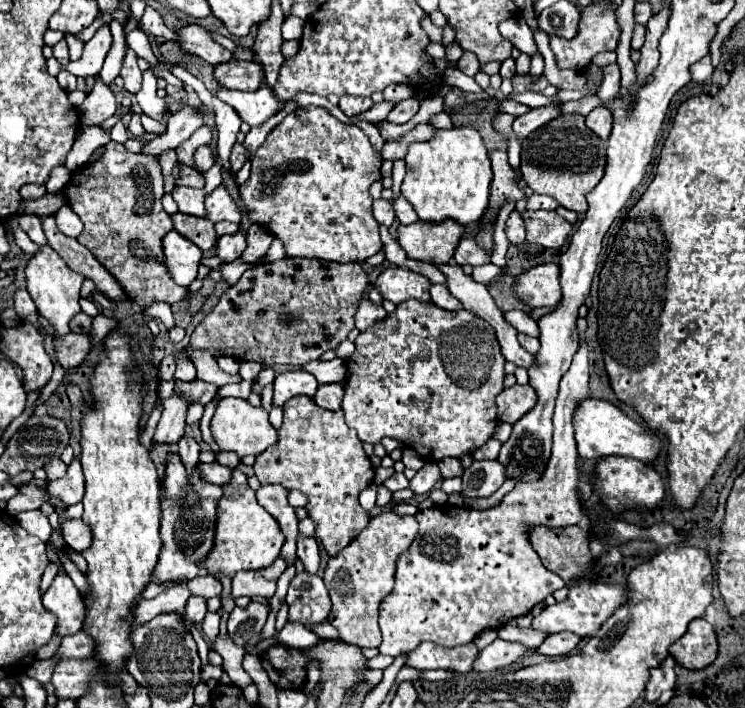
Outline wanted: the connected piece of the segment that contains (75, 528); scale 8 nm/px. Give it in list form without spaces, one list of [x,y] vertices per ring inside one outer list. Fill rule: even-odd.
[[[73,519],[73,521],[65,521],[63,523],[63,533],[65,533],[65,543],[75,549],[77,553],[81,549],[87,549],[91,545],[91,537],[89,537],[89,527],[81,521],[81,519]]]

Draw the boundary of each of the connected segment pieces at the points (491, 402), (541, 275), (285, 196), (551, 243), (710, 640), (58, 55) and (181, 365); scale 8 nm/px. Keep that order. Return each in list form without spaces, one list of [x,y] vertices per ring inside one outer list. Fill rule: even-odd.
[[[409,299],[393,313],[369,327],[355,341],[357,349],[347,361],[347,385],[343,411],[347,425],[359,433],[361,441],[379,443],[383,437],[397,439],[415,449],[425,461],[439,463],[445,457],[473,453],[497,427],[495,397],[503,391],[503,355],[493,327],[469,311],[445,311],[433,303]]]
[[[535,265],[529,271],[515,277],[513,293],[529,307],[553,307],[561,299],[561,285],[557,281],[557,265]]]
[[[299,107],[257,149],[251,177],[239,185],[239,199],[247,219],[267,227],[283,243],[287,257],[363,263],[383,247],[369,195],[371,183],[381,179],[381,161],[357,125],[337,121],[323,107]]]
[[[525,209],[521,215],[527,229],[527,241],[537,243],[541,247],[559,249],[573,229],[573,225],[567,223],[563,217],[559,217],[555,211]]]
[[[693,619],[687,631],[669,647],[669,653],[679,665],[703,669],[717,657],[717,635],[709,621]]]
[[[65,39],[59,41],[57,45],[53,45],[53,57],[55,57],[63,67],[69,63],[69,47],[67,47]]]
[[[177,357],[177,371],[175,371],[175,377],[177,379],[183,379],[183,381],[193,381],[193,379],[197,379],[197,375],[195,375],[195,365],[189,361],[189,359],[185,359],[185,357]]]

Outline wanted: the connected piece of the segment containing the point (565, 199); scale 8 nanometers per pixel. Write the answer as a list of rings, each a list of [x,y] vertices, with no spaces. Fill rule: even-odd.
[[[561,115],[543,127],[535,129],[521,143],[521,167],[523,181],[541,195],[553,197],[561,207],[575,213],[585,213],[585,195],[601,181],[605,169],[605,147],[599,137],[593,137],[583,123],[583,115]]]

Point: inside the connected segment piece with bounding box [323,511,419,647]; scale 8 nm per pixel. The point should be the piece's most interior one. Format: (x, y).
(358, 578)

